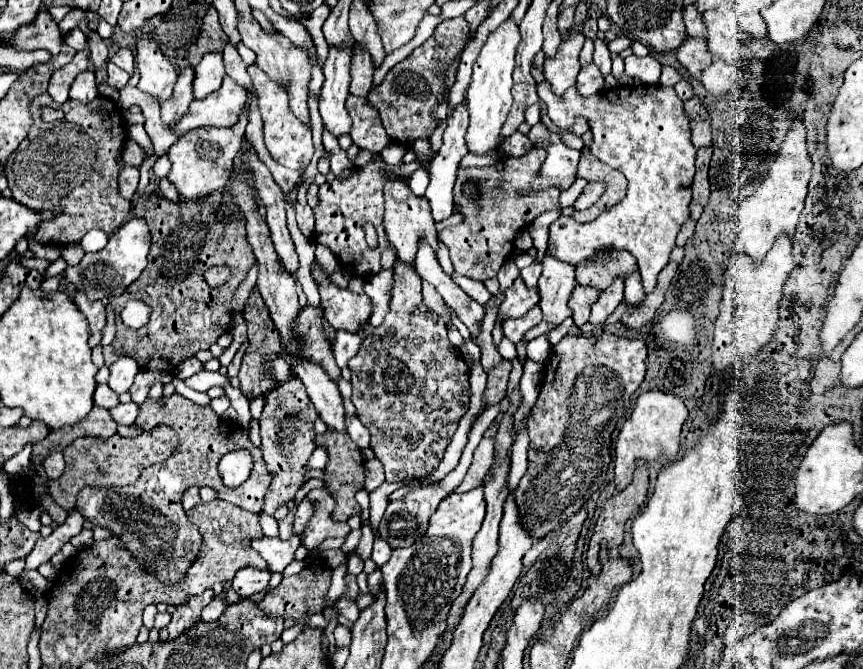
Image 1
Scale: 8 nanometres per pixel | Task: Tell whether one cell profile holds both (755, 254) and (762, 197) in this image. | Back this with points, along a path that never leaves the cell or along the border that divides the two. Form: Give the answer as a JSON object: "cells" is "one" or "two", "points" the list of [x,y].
{"cells":"one","points":[[756,226]]}

